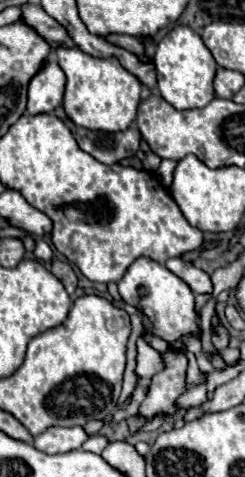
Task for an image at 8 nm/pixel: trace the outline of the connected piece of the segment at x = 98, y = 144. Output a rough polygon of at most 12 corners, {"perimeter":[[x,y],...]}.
{"perimeter":[[136,123],[118,133],[78,127],[82,151],[104,165],[132,157],[140,147]]}

